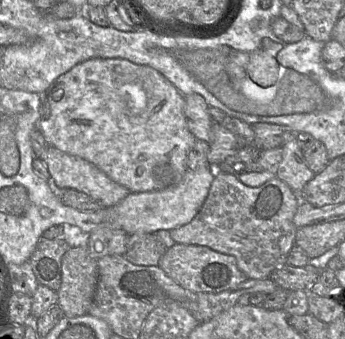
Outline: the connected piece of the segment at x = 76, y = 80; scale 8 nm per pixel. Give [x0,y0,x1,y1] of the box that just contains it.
[37,58,196,193]

